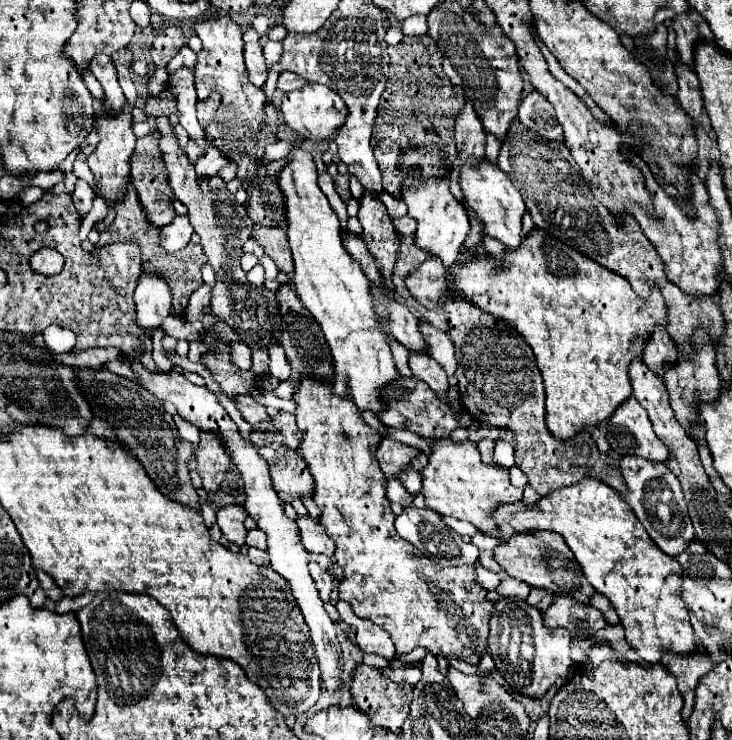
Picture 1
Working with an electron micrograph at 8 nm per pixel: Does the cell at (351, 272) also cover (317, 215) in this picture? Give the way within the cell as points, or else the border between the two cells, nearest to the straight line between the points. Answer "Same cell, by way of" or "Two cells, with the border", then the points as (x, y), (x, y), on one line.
Same cell, by way of (327, 245)

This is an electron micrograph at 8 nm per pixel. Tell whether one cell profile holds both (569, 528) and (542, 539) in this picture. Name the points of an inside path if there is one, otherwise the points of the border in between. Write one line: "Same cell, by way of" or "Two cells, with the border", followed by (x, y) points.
Two cells, with the border (514, 532), (549, 530), (561, 534), (570, 550), (572, 550), (574, 558), (576, 558), (581, 571), (584, 573), (585, 579), (594, 587), (595, 591)

